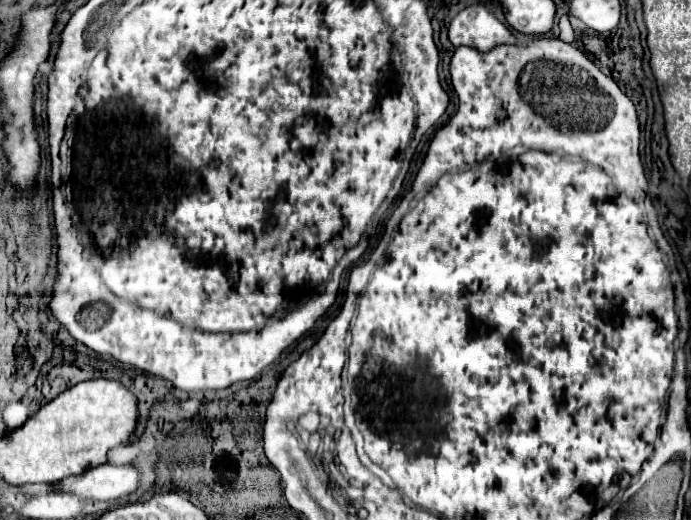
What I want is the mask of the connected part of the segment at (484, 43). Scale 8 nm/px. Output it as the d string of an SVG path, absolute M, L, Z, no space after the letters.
M476 3L462 9L450 25L450 43L454 47L466 45L480 53L494 49L496 45L516 45L516 37L506 29L484 5Z

